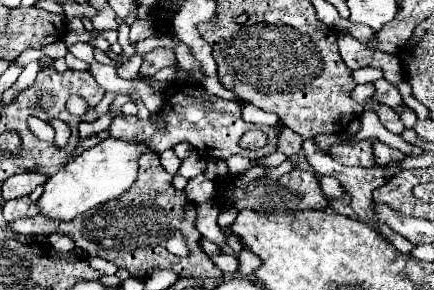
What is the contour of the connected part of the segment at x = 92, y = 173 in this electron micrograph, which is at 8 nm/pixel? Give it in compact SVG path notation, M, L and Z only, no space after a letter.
M111 138L85 150L45 182L45 190L37 200L39 214L49 220L69 222L103 202L115 200L133 186L137 178L137 158L143 152L147 152L143 144L131 144Z

